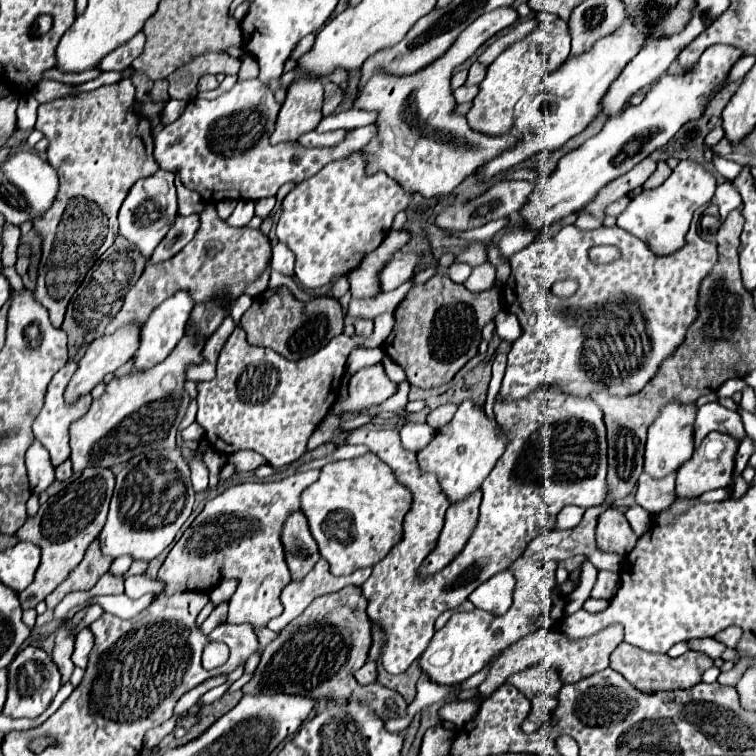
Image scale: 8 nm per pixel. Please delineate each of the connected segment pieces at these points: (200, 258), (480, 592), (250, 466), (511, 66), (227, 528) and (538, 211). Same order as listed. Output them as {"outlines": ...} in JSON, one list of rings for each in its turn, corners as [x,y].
{"outlines":[[[[207,204],[199,212],[199,230],[195,238],[173,258],[165,260],[157,266],[147,266],[137,284],[123,298],[123,306],[117,316],[105,328],[105,334],[113,334],[127,322],[145,322],[165,298],[175,294],[177,290],[189,290],[195,302],[207,302],[207,298],[221,296],[231,298],[235,302],[247,284],[251,284],[267,266],[271,258],[269,238],[259,230],[251,228],[233,228],[227,226],[219,216],[215,206]]],[[[505,570],[483,582],[477,590],[473,590],[469,600],[479,610],[485,610],[493,616],[503,616],[513,604],[513,586],[515,576],[509,570]]],[[[242,450],[227,456],[227,461],[236,467],[237,473],[255,471],[267,461],[263,456],[251,450]]],[[[563,20],[553,22],[541,22],[537,30],[533,30],[523,40],[511,44],[507,50],[503,50],[489,66],[485,80],[479,84],[479,94],[473,100],[473,108],[467,114],[469,126],[473,130],[479,130],[483,134],[499,136],[503,132],[509,132],[509,126],[513,124],[513,108],[521,98],[528,98],[531,88],[534,87],[534,79],[541,72],[553,72],[565,62],[571,48],[571,36],[569,28]]],[[[317,468],[273,482],[245,482],[209,500],[159,568],[159,578],[167,584],[165,594],[173,594],[175,590],[209,592],[219,582],[237,578],[239,584],[233,600],[229,600],[227,622],[251,624],[255,628],[267,626],[271,618],[283,612],[279,594],[283,586],[291,582],[279,542],[279,530],[287,514],[299,508],[301,492],[319,478],[319,472]]],[[[715,44],[707,48],[701,54],[701,58],[695,62],[693,70],[685,72],[683,76],[663,74],[651,86],[651,90],[647,92],[645,100],[639,106],[627,106],[619,116],[609,118],[597,136],[593,136],[581,148],[561,158],[557,170],[541,186],[541,192],[531,194],[529,202],[519,212],[517,222],[525,220],[529,228],[543,230],[551,222],[561,220],[585,208],[605,184],[619,178],[621,174],[627,174],[635,164],[647,158],[653,150],[659,150],[661,146],[665,146],[679,132],[683,124],[701,118],[709,102],[723,86],[731,68],[741,56],[743,56],[741,48]]]]}

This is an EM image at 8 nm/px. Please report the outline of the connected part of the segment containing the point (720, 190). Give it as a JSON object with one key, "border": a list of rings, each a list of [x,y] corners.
{"border":[[[725,180],[725,182],[721,182],[721,184],[717,186],[717,192],[715,192],[715,196],[713,196],[711,202],[717,204],[720,218],[725,219],[727,214],[733,210],[733,204],[741,206],[741,194],[739,194],[739,190],[735,188],[733,182]]]}

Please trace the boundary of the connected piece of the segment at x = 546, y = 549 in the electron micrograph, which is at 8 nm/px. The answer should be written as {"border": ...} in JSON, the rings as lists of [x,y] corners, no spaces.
{"border":[[[595,506],[595,508],[589,508],[585,514],[583,514],[583,520],[575,526],[575,528],[567,528],[567,530],[551,530],[539,538],[535,538],[529,546],[527,546],[527,554],[529,556],[535,556],[539,560],[553,560],[553,562],[563,562],[567,558],[573,558],[577,554],[583,554],[585,558],[591,560],[591,564],[597,568],[597,570],[611,570],[611,572],[621,572],[621,566],[623,566],[623,558],[619,554],[609,554],[609,552],[601,552],[597,546],[595,546],[595,518],[607,510],[609,506]]]}

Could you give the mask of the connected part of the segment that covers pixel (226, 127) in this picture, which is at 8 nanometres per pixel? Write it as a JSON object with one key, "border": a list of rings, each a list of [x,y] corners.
{"border":[[[259,78],[239,80],[229,92],[217,96],[215,100],[197,100],[197,98],[189,100],[187,108],[175,122],[165,126],[161,132],[153,134],[155,162],[163,170],[179,174],[183,186],[193,192],[199,192],[203,200],[207,198],[205,202],[221,202],[227,198],[259,200],[259,198],[275,196],[277,190],[285,182],[299,184],[299,182],[311,178],[313,174],[317,174],[329,162],[345,160],[349,154],[353,154],[353,150],[363,148],[371,140],[371,134],[375,134],[375,126],[363,126],[363,128],[351,130],[345,136],[345,140],[335,144],[333,148],[305,148],[299,142],[279,142],[273,146],[269,142],[269,136],[275,130],[275,116],[277,116],[279,108],[281,108],[281,104],[275,102],[273,92]]]}

